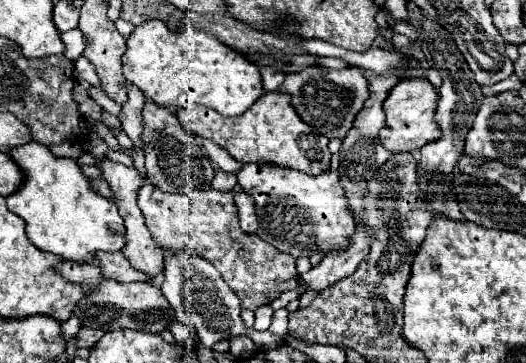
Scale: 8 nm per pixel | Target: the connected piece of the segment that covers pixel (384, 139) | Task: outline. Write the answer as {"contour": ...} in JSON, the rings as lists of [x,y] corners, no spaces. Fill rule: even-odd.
{"contour":[[[403,78],[395,84],[395,88],[389,92],[387,100],[383,102],[383,110],[387,114],[385,126],[379,132],[379,140],[389,152],[419,152],[425,144],[437,140],[441,136],[441,128],[435,120],[435,110],[437,110],[439,94],[437,90],[429,84],[429,80],[423,78]]]}

